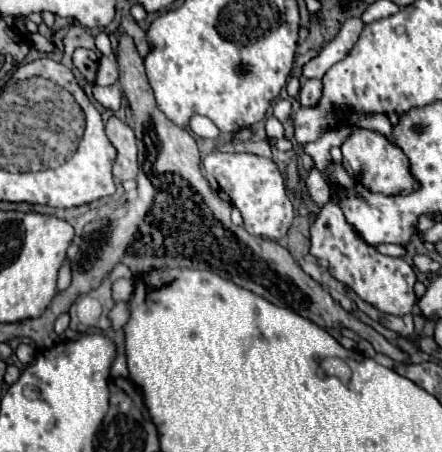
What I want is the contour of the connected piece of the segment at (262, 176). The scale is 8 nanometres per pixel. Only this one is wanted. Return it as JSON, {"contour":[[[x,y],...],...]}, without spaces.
{"contour":[[[216,151],[210,153],[204,161],[206,179],[212,183],[216,179],[218,195],[226,203],[234,205],[244,219],[244,229],[252,235],[266,239],[282,239],[294,219],[294,207],[288,199],[282,173],[276,163],[266,157],[251,153],[227,153]]]}

